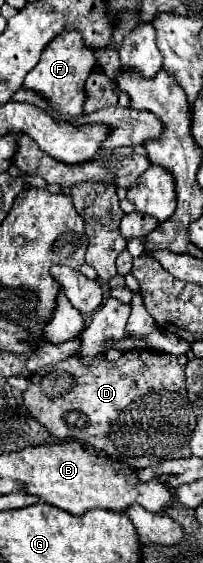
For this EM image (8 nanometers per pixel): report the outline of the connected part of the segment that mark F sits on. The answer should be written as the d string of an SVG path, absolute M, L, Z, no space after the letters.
M67 32L51 40L51 44L43 50L37 66L27 74L23 88L33 90L47 102L45 112L55 122L71 122L83 114L83 84L89 78L91 64L95 64L93 50L83 44L79 32Z

